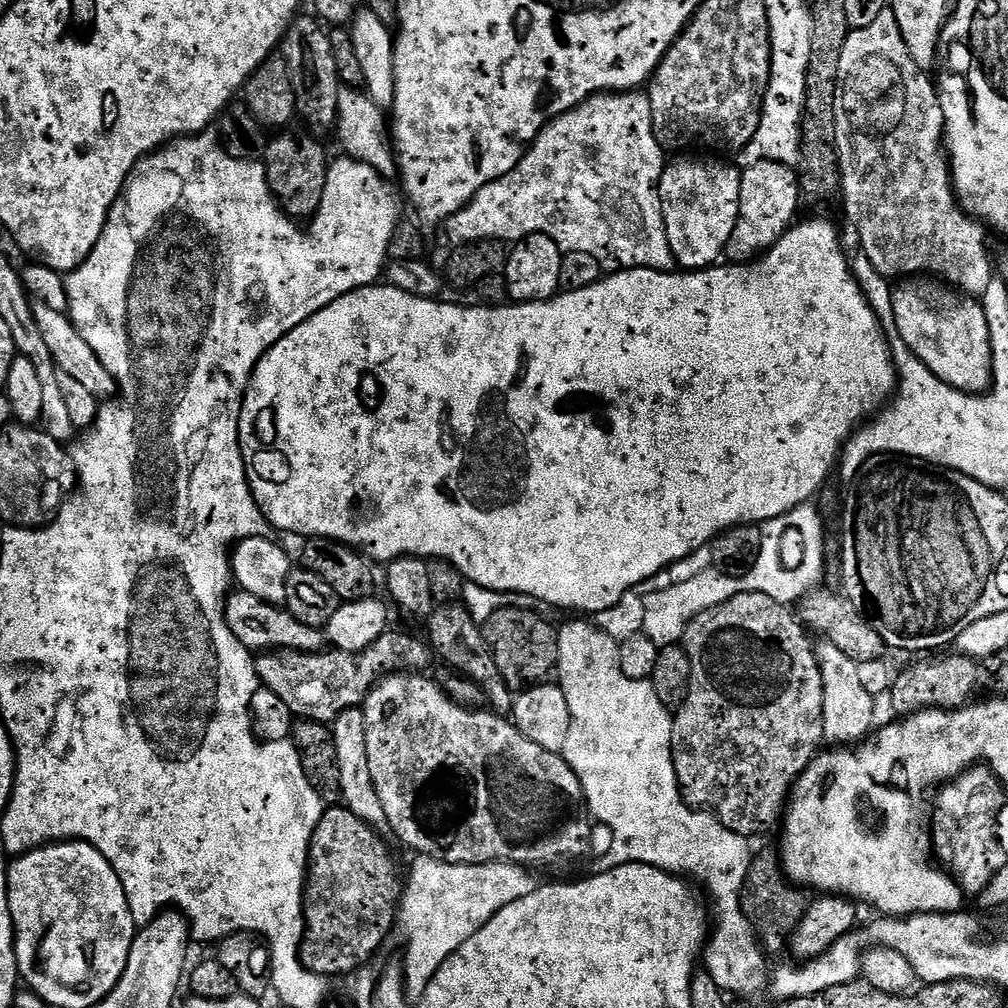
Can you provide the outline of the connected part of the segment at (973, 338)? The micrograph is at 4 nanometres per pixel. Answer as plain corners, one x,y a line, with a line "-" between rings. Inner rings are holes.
908,278
892,289
898,336
938,379
968,390
972,376
992,371
992,342
984,304
936,278

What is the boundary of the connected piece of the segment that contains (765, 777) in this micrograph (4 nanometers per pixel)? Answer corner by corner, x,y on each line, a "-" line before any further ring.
739,592
734,598
714,606
694,618
684,632
682,647
687,650
692,663
692,681
686,702
675,709
672,722
672,757
674,770
680,783
680,790
685,800
697,810
707,810
716,816
732,832
738,832
745,838
752,838
755,832
768,832
781,823
786,805
800,776
803,775
813,760
817,759
820,744
824,739
824,683
822,670
816,657
814,640
800,623
797,613
789,605
779,604
761,592

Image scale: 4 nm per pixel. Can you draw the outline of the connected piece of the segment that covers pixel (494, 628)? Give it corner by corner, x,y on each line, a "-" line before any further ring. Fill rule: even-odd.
513,606
498,610
494,618
490,618
482,626
484,641
488,644
502,678
513,690
523,690
547,681
548,676
557,671
560,663
558,654
558,638
560,633
557,625
551,624
544,616
531,612
528,608

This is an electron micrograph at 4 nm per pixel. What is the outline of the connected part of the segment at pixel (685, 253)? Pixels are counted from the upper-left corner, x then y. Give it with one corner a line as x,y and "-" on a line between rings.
696,154
685,156
685,160
665,163
660,176
660,201
677,265
684,270
703,270
725,255
730,234
734,234
740,213
741,169
720,160
699,160

